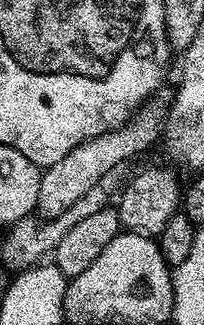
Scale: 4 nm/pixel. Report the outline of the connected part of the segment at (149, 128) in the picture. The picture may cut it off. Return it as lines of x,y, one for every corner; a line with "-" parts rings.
149,103
121,128
116,128
98,138
90,138
85,144
74,146
74,150
70,150
66,158
61,158
59,162
54,162
54,166
43,169
40,173
36,212
41,217
51,218
70,210
70,206
78,201
78,198
82,198
91,187
105,179
103,176
107,172
112,171
126,160
142,155
155,140
157,143
162,136
166,108
163,103
161,105
156,103

